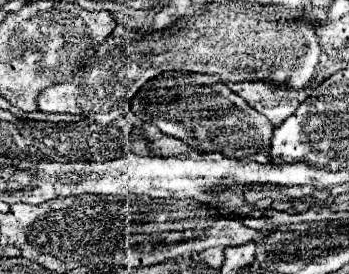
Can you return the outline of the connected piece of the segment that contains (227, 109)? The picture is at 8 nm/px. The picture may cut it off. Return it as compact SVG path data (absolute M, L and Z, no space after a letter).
M173 72L149 80L131 100L133 114L147 124L157 126L163 134L189 144L199 152L219 152L227 158L247 158L269 152L275 126L271 120L253 110L227 84L213 82L207 74Z

